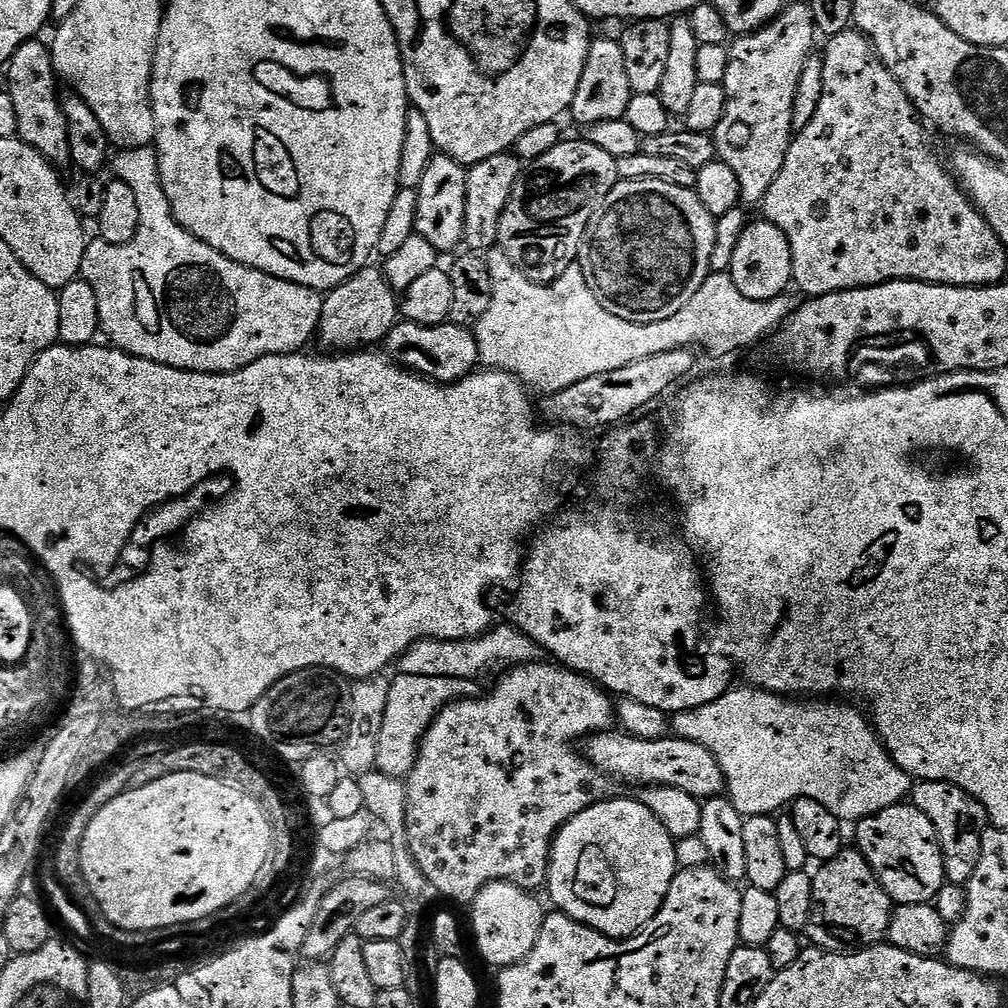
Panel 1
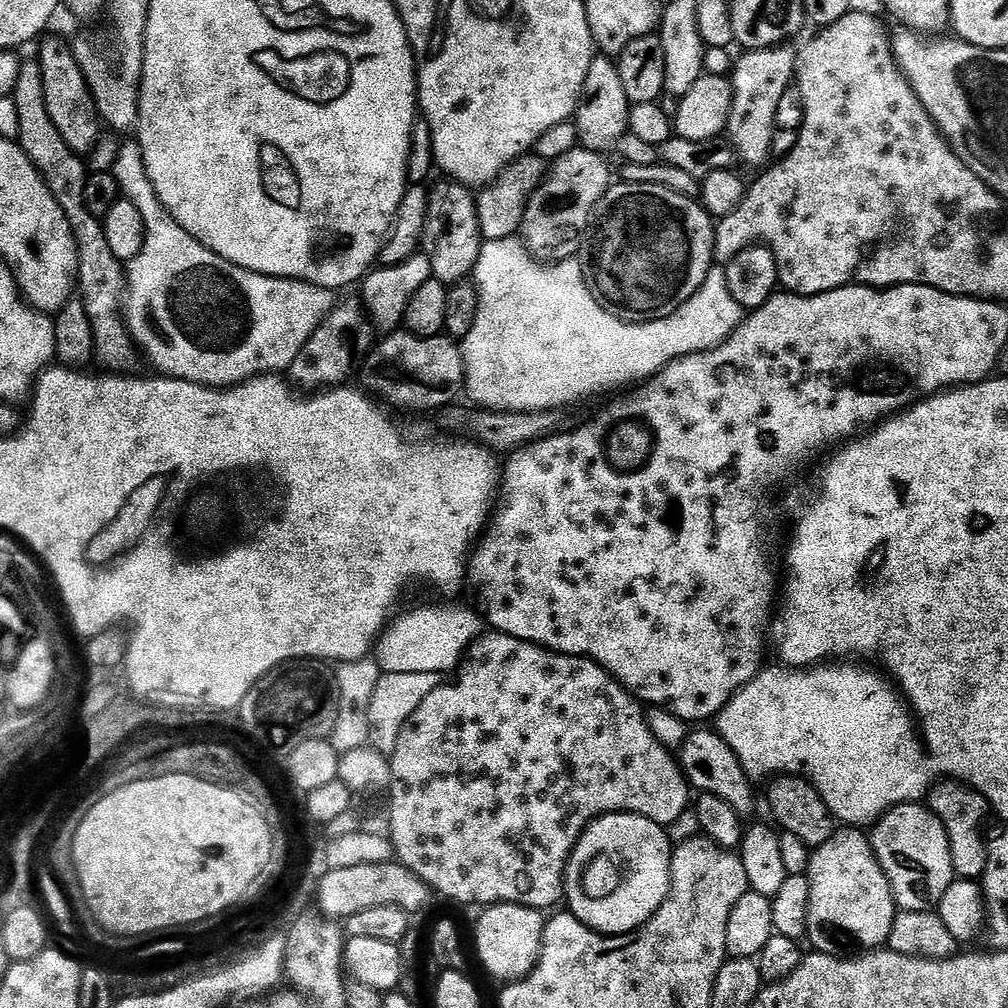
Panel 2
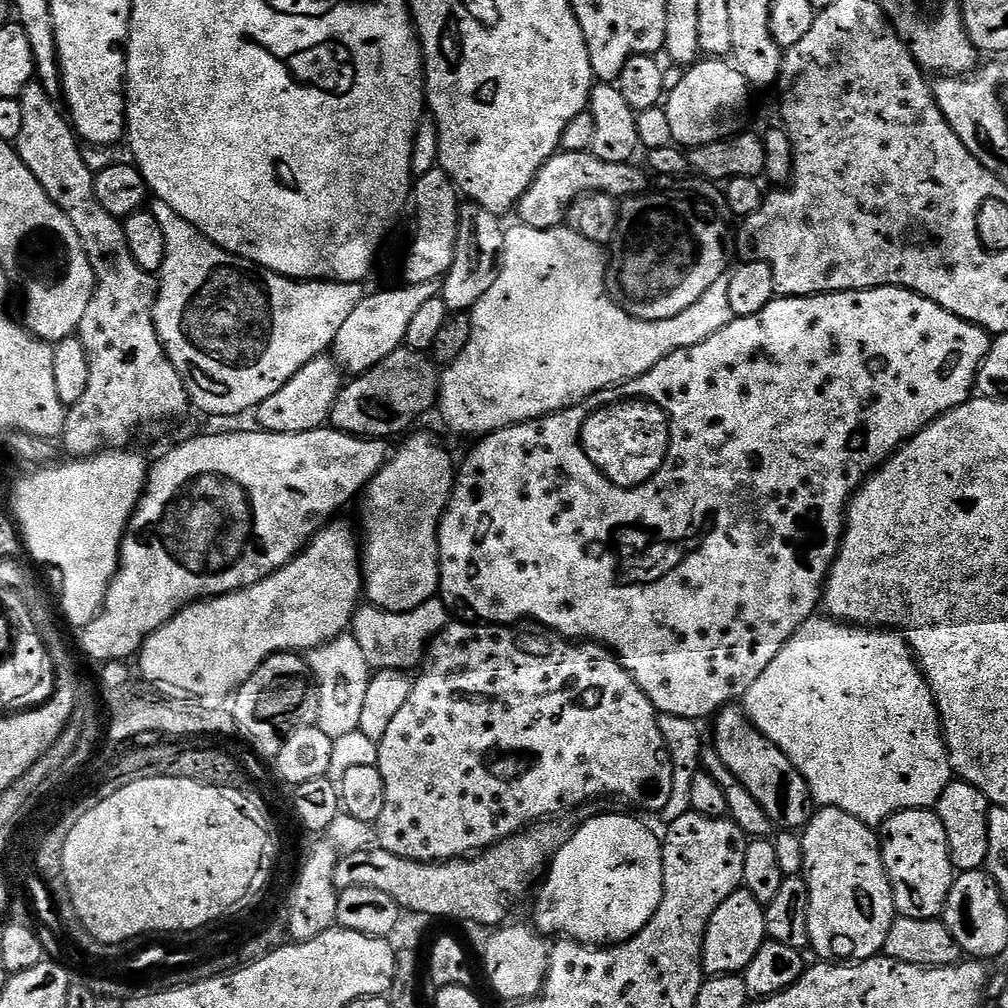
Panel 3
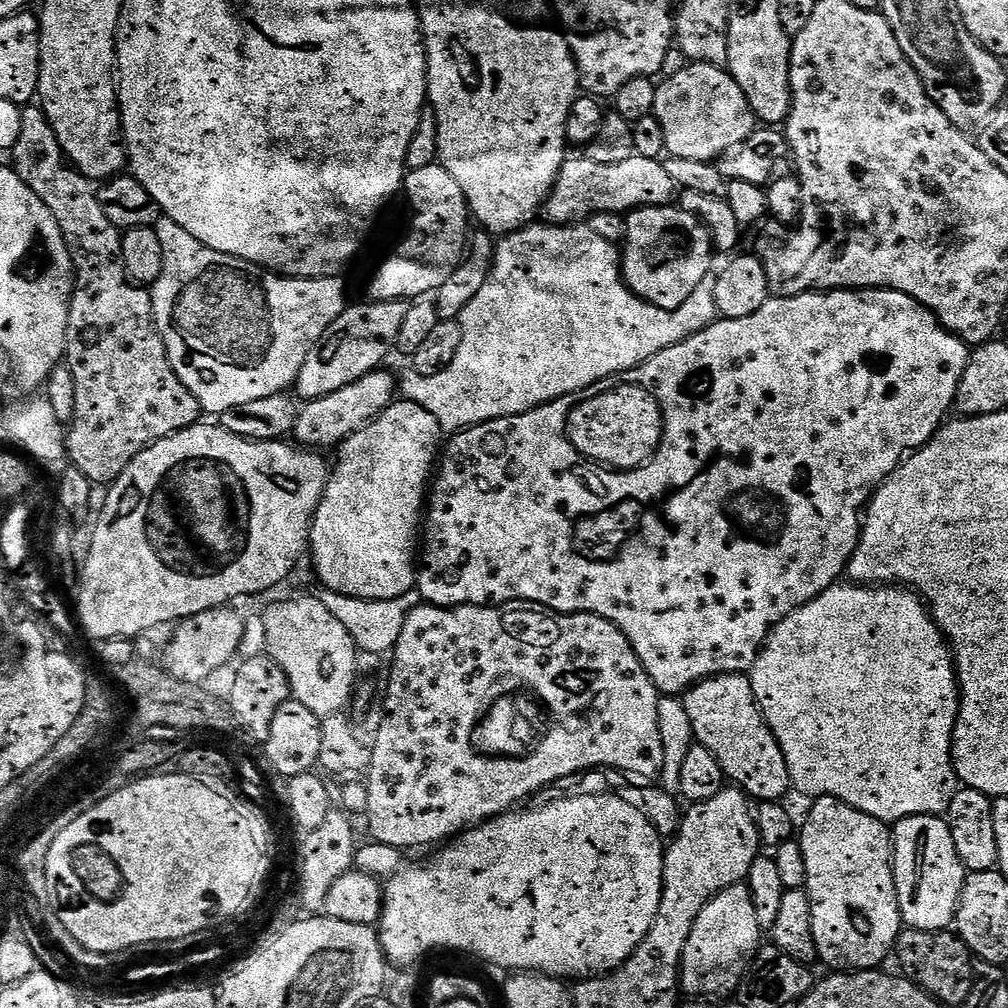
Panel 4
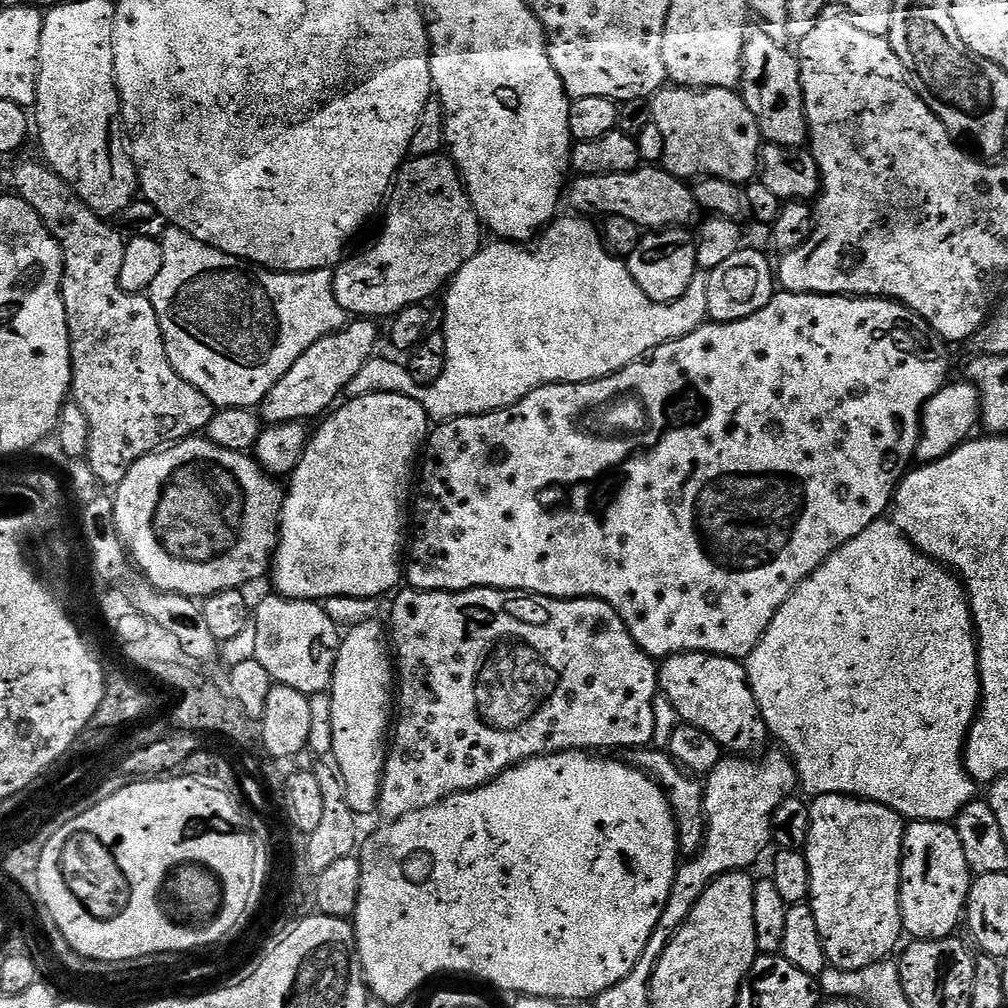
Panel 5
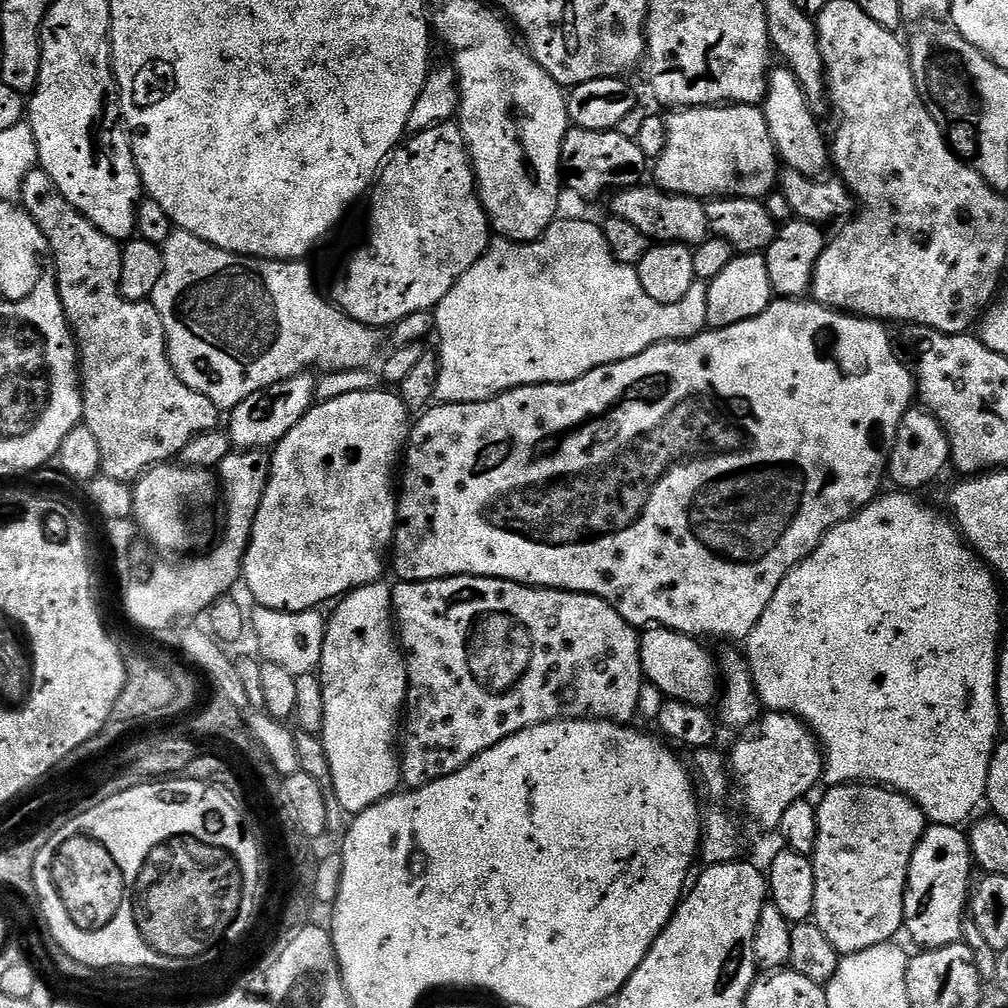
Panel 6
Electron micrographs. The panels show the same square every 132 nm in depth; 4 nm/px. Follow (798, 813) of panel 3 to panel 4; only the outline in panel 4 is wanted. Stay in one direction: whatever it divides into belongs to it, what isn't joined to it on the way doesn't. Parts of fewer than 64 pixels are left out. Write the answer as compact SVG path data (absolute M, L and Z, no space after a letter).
M747 675L714 676L688 689L683 693L682 699L686 706L686 713L693 724L695 743L706 746L714 758L722 766L725 777L733 785L739 786L753 801L780 802L787 792L793 791L792 772L786 766L786 758L782 754L782 746L774 738L770 726L760 713L760 707L754 694L754 686Z

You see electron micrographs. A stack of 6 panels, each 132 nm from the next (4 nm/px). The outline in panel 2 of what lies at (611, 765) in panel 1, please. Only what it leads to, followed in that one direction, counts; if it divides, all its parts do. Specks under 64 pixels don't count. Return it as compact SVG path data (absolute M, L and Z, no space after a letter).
M700 726L697 730L689 731L684 744L678 749L678 763L680 769L684 771L684 779L697 793L715 794L717 798L722 798L742 818L748 818L756 812L756 792L752 789L750 774L742 766L738 754L726 746L726 742L721 738L720 733Z

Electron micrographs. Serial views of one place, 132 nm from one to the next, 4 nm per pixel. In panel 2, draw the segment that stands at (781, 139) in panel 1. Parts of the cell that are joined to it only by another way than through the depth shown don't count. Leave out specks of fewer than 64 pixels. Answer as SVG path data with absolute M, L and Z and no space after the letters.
M781 46L779 48L763 48L757 52L751 50L743 53L744 57L735 61L730 73L732 82L732 110L728 119L726 129L727 139L738 151L739 157L748 164L760 164L764 166L769 163L772 156L772 143L774 142L774 117L778 114L778 102L793 87L796 74L795 51L791 52L791 47Z

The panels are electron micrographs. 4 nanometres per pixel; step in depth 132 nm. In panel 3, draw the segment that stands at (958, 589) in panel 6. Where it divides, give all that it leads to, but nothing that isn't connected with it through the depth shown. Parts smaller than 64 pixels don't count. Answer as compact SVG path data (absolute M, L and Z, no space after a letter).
M817 614L809 618L809 620L802 625L801 628L796 630L796 633L784 643L782 650L778 650L778 654L770 666L766 666L766 670L762 670L762 674L758 674L758 682L754 682L754 686L750 686L744 691L742 697L742 707L745 714L748 716L748 721L755 726L756 729L762 733L765 738L770 742L774 742L774 746L778 746L782 750L782 754L786 754L786 758L790 758L790 762L796 769L802 774L802 778L808 783L808 793L812 795L813 801L820 808L837 808L842 810L846 814L850 814L854 818L858 818L862 823L869 826L883 825L885 820L889 820L895 812L905 812L911 808L926 808L929 810L935 809L938 798L942 798L942 790L946 790L946 786L954 779L954 773L952 771L952 763L948 757L948 747L944 741L944 728L940 725L940 712L936 708L936 699L932 696L932 691L928 685L928 679L924 677L923 672L920 671L920 665L913 653L912 648L908 645L908 641L904 639L901 633L895 630L881 630L876 626L853 626L848 622L841 622L839 620L833 620L824 614Z

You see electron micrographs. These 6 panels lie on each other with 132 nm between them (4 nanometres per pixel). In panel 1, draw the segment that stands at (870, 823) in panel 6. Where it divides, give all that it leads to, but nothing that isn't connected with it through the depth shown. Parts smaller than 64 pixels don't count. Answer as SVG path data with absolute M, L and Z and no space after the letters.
M845 847L832 860L825 860L812 876L814 902L806 931L813 945L830 952L859 950L885 943L894 901L880 885L874 870L855 847Z

